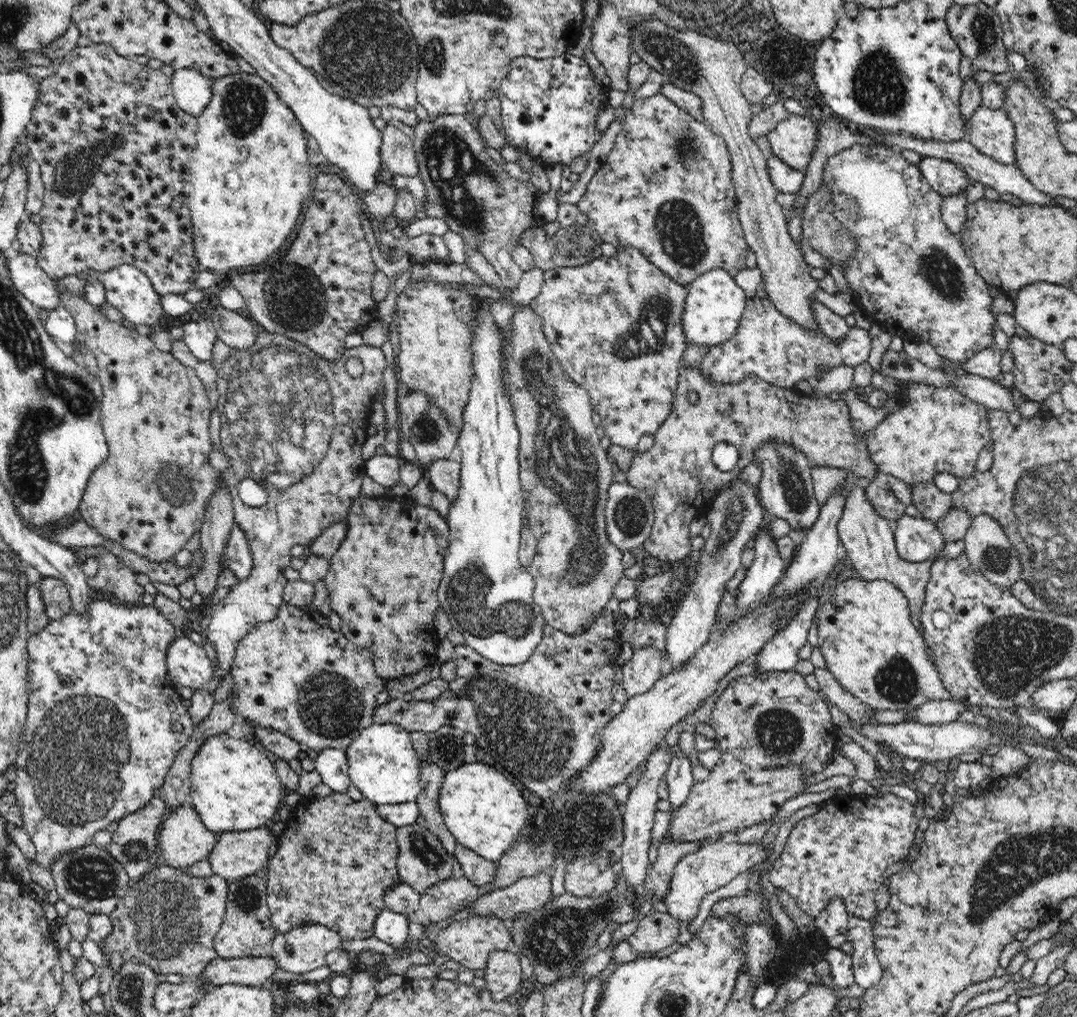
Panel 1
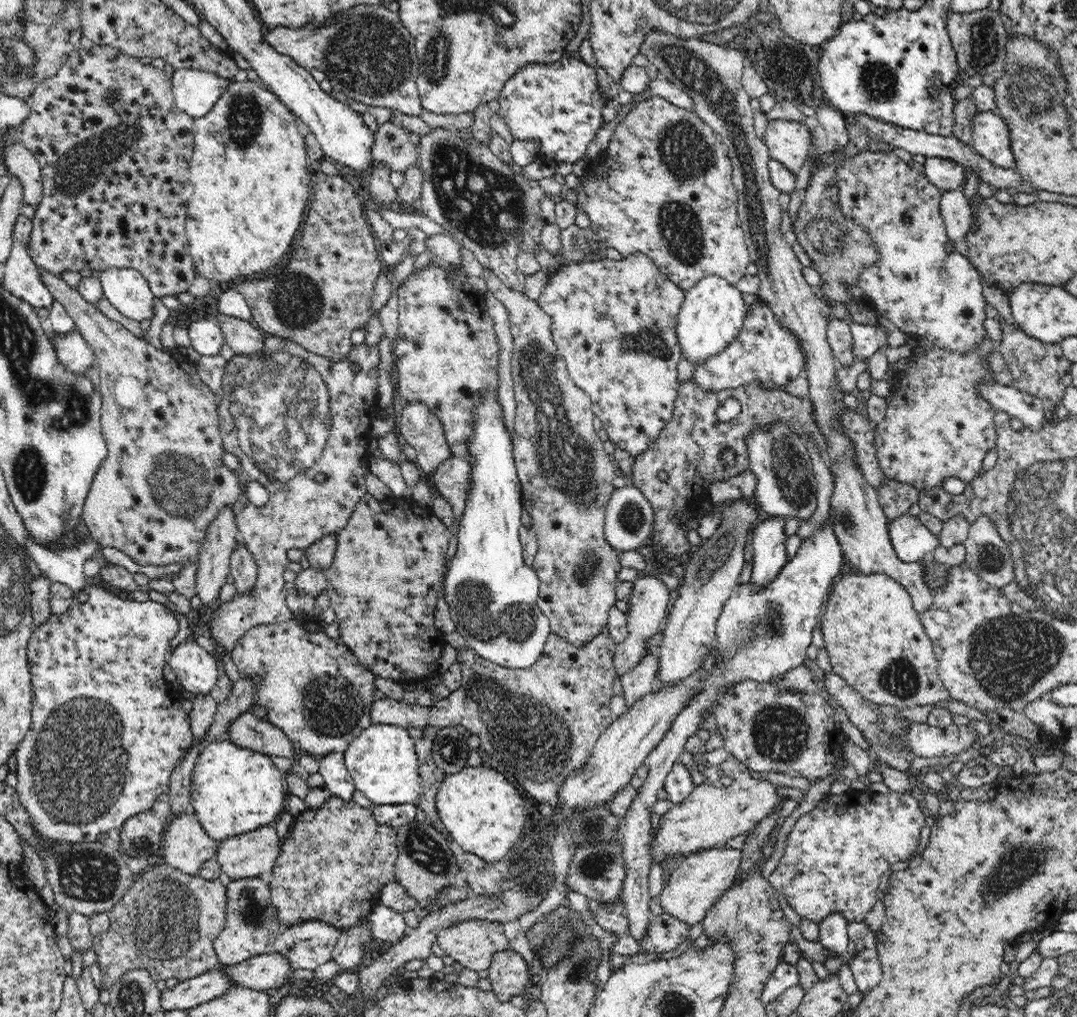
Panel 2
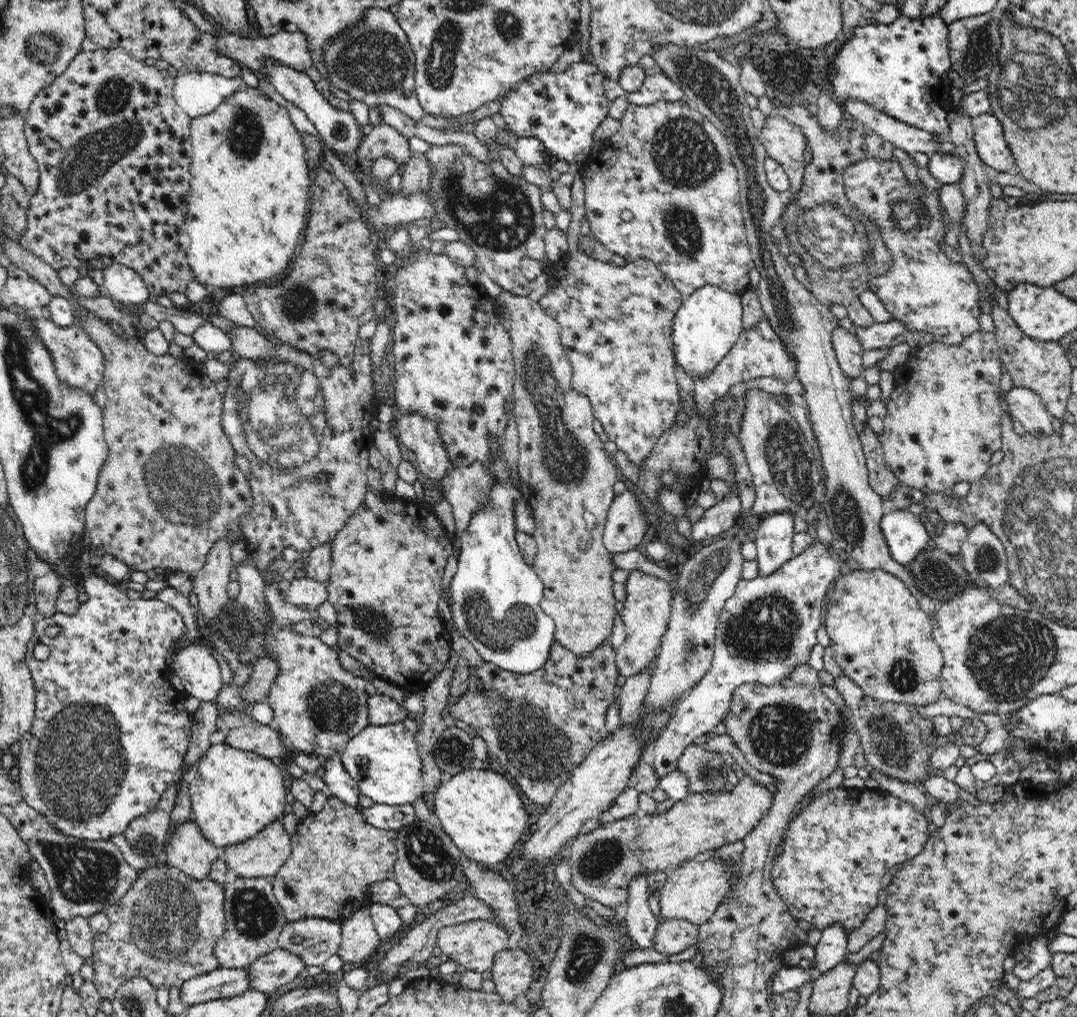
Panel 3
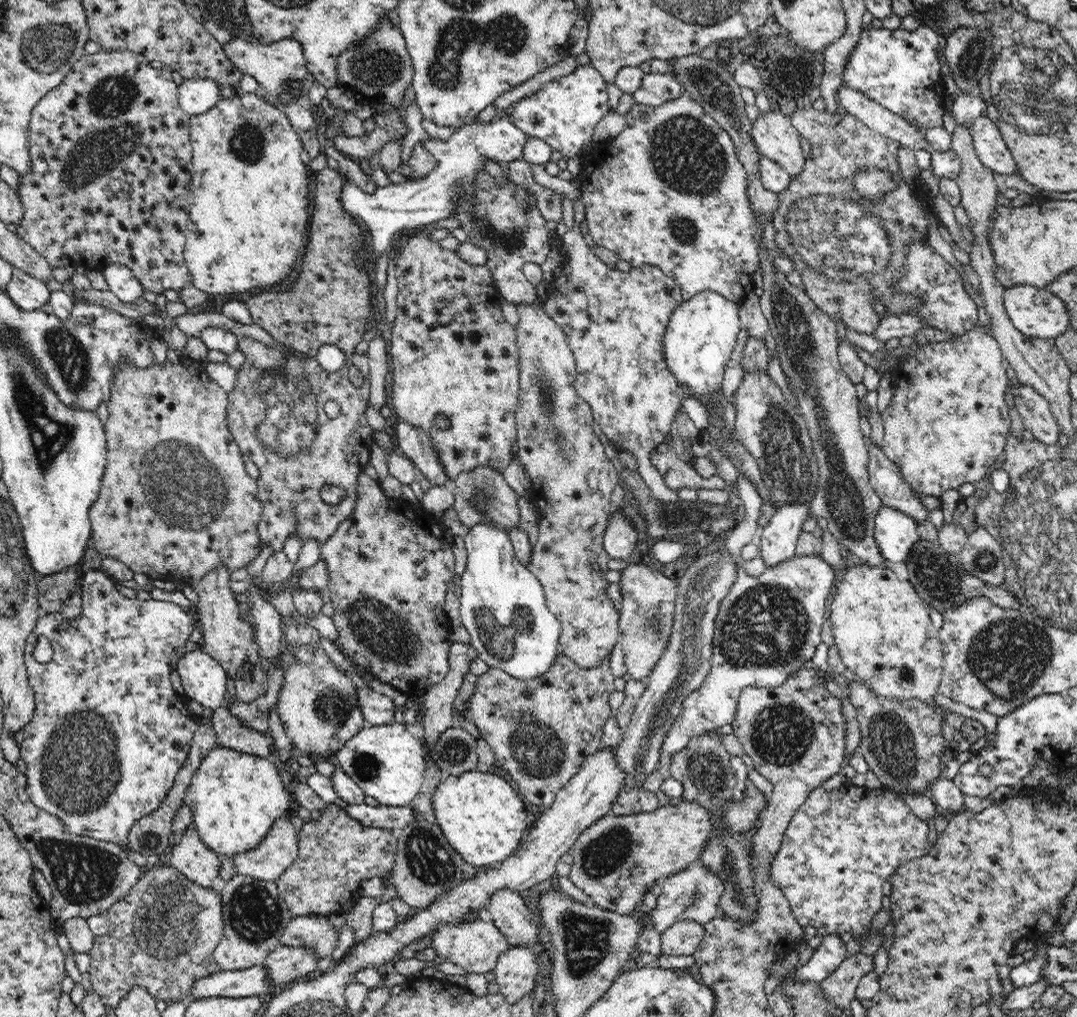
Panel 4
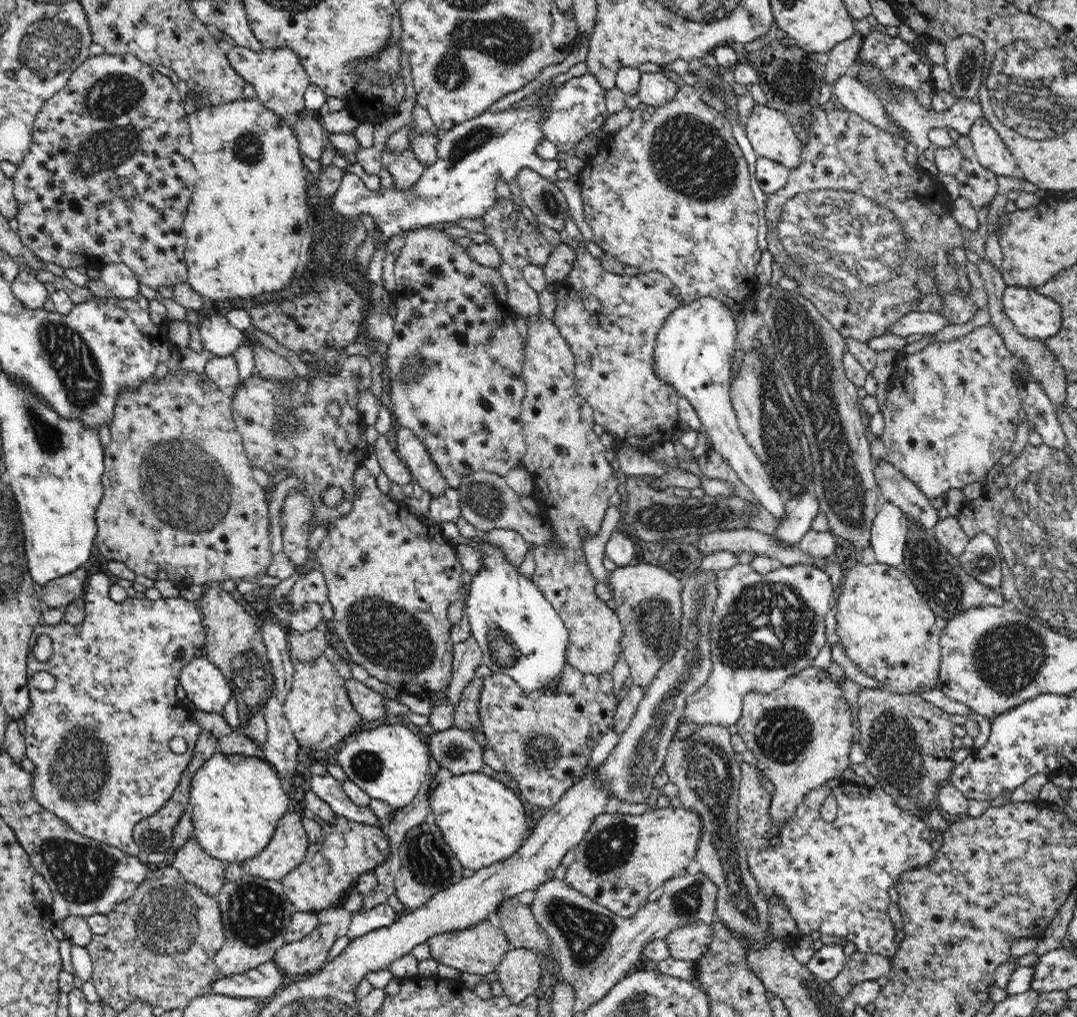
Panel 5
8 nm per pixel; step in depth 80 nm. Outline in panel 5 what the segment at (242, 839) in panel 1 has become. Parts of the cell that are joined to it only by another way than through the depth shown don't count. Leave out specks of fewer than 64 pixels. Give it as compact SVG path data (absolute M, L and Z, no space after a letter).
M303 811L286 813L276 825L268 846L241 867L246 874L266 880L282 880L304 862L310 840L302 825Z

